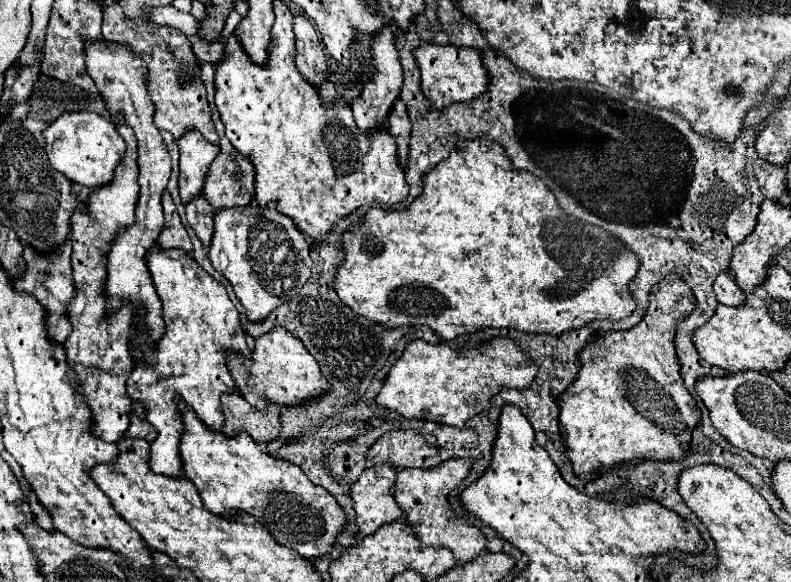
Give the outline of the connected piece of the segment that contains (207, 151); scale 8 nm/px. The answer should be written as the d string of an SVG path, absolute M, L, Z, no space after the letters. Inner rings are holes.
M188 130L180 140L180 178L178 178L178 190L182 204L188 204L196 196L202 194L204 180L208 176L208 168L212 160L218 156L220 148L212 146L210 142L200 136L196 130Z

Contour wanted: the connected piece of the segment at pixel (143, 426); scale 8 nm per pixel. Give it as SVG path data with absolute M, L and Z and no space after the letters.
M134 412L130 414L130 428L124 434L126 438L144 438L148 442L152 442L156 438L156 428L152 428L152 424L148 424L144 418L136 416Z

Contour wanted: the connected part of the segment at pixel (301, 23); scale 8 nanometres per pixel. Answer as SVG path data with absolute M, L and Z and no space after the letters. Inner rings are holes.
M294 16L294 36L296 36L296 66L300 74L304 74L304 80L312 84L314 88L320 88L326 80L326 56L322 50L320 34L310 24L306 16Z

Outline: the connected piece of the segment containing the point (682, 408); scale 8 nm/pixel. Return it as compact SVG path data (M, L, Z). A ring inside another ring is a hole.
M670 274L652 288L650 306L640 324L630 330L602 334L580 352L582 368L578 380L560 396L560 434L568 446L574 474L580 480L596 480L612 468L632 466L642 460L678 462L690 454L690 438L692 430L700 422L700 408L682 382L674 336L676 326L690 316L694 308L696 300L692 290L680 276Z

